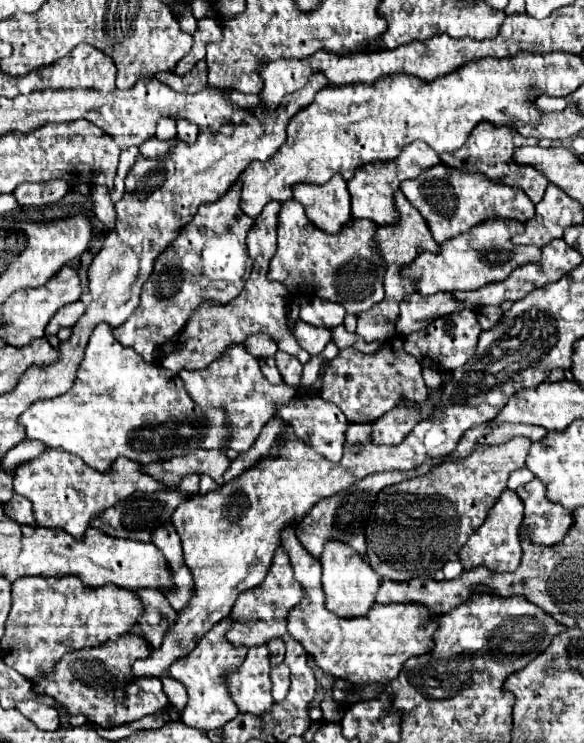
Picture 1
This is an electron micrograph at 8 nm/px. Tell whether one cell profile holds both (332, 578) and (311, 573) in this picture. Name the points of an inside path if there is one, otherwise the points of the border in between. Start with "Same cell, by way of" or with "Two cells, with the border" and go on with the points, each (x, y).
Two cells, with the border (320, 560), (322, 567), (322, 590), (325, 594), (326, 608), (329, 611), (335, 613), (336, 616), (347, 619), (364, 617), (376, 602)

